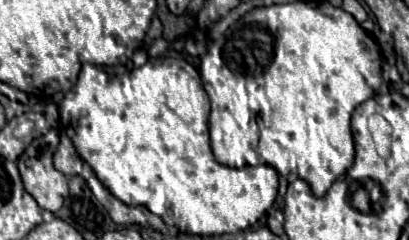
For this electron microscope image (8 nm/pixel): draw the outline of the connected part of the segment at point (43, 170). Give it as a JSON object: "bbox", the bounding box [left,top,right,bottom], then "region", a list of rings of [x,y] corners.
{"bbox":[19,130,67,212],"region":[[[49,130],[35,138],[19,158],[19,172],[25,190],[37,200],[43,210],[57,212],[67,198],[67,178],[55,170],[51,158],[59,144],[59,132]]]}

